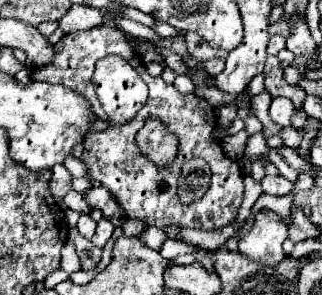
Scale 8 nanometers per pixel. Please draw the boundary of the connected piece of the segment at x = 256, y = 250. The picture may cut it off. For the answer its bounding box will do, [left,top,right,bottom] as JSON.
[238,211,288,267]

